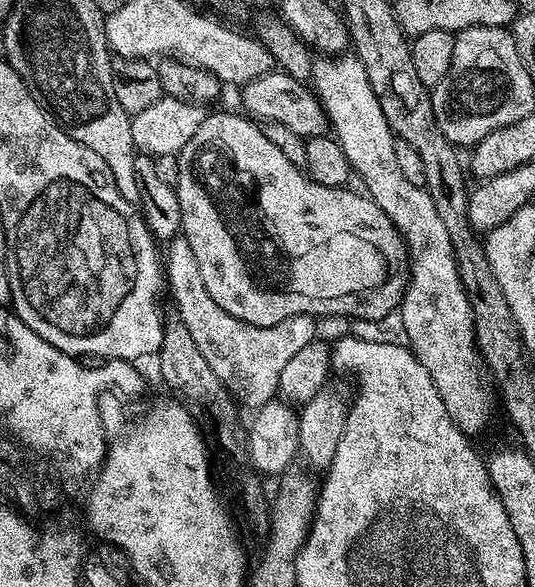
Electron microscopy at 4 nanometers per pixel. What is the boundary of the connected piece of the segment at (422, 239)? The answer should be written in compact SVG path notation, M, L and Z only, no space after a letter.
M343 52L337 56L315 57L310 76L313 89L332 127L333 137L350 161L351 171L366 185L365 193L381 208L384 216L392 220L406 245L410 257L410 283L402 291L400 307L402 330L407 338L405 341L416 360L424 364L428 376L432 376L432 384L436 384L436 392L440 392L440 400L444 400L448 416L452 416L452 420L468 436L473 435L473 430L482 430L489 424L490 417L494 414L494 402L496 406L496 394L484 373L482 355L478 353L478 341L474 338L474 313L464 292L462 277L458 275L452 240L448 240L448 228L444 228L444 220L440 220L440 212L436 212L432 196L422 186L412 184L412 180L408 180L404 172L400 172L400 164L396 161L394 133L384 116L384 108L380 108L380 100L376 100L376 92L372 92L372 84L368 84L368 72L364 72L364 64L358 59L358 55Z

